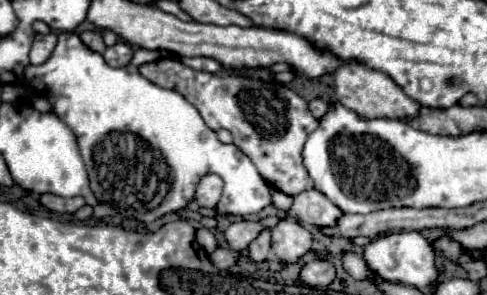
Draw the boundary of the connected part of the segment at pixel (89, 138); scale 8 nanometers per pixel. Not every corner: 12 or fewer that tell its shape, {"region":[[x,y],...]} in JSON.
{"region":[[76,33],[24,79],[74,131],[98,203],[152,223],[224,179],[220,215],[268,183],[136,49]]}

